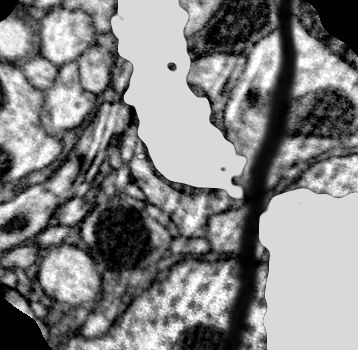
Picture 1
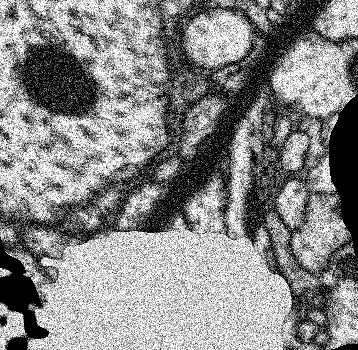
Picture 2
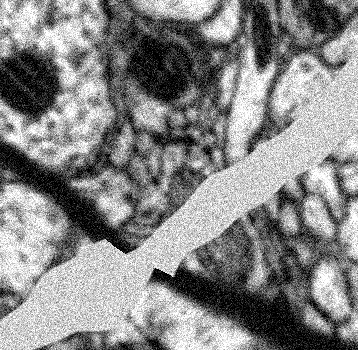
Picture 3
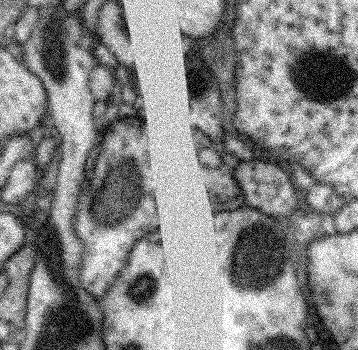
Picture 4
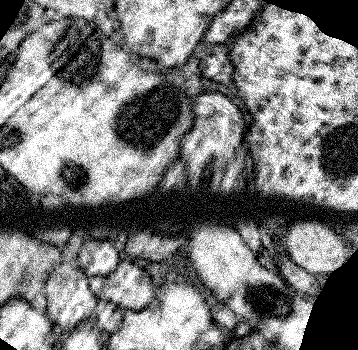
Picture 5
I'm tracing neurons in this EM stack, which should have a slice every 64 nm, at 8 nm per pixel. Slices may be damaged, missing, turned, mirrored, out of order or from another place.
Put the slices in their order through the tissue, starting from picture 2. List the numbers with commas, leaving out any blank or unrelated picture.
2, 4, 3, 5, 1

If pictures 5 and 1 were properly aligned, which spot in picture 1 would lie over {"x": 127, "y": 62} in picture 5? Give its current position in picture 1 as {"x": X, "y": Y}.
{"x": 301, "y": 155}

